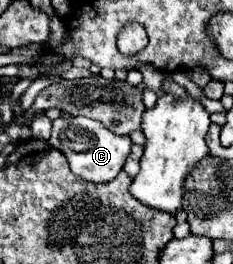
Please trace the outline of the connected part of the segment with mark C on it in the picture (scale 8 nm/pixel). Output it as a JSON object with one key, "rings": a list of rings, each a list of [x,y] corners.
{"rings":[[[58,117],[52,121],[52,137],[48,139],[48,145],[66,155],[74,175],[88,179],[92,183],[108,183],[122,171],[124,159],[130,155],[132,141],[130,137],[116,135],[110,129],[106,129],[100,121],[88,117]]]}

